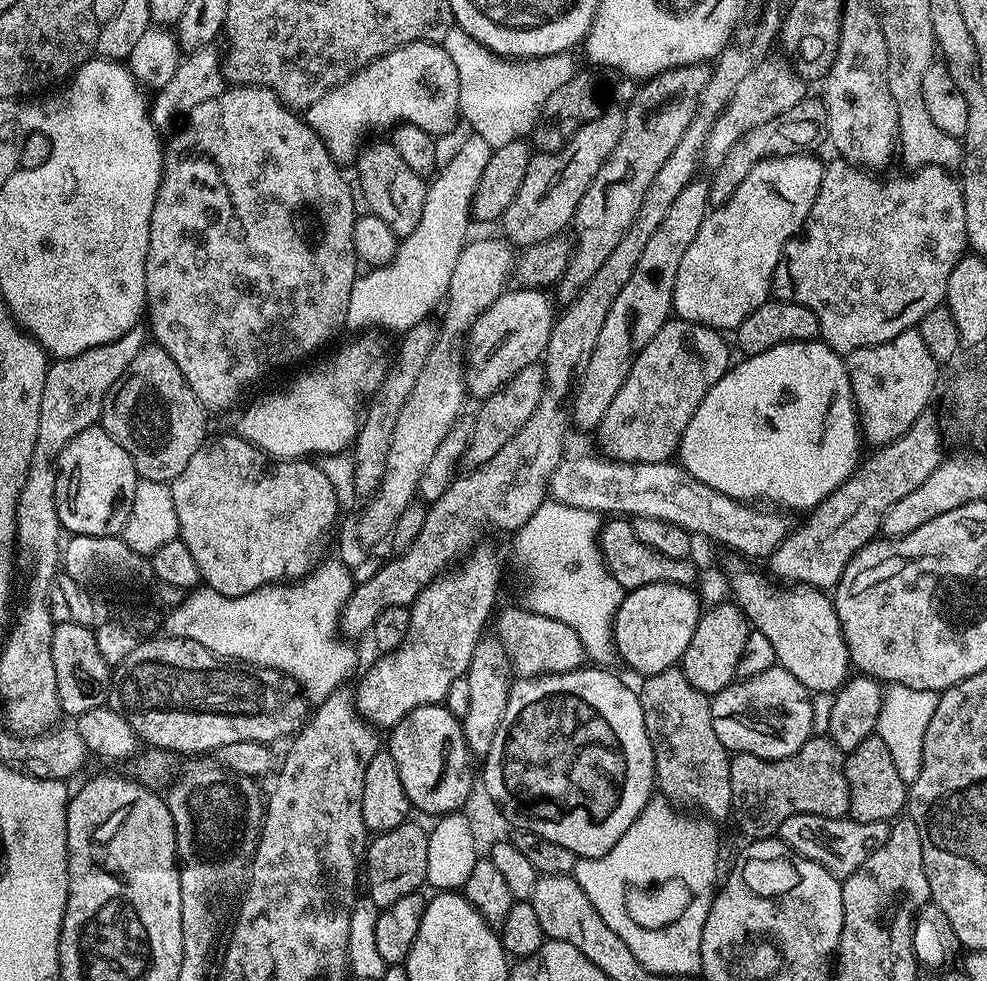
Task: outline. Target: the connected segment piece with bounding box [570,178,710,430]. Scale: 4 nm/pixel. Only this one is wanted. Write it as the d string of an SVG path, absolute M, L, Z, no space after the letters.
M694 179L678 198L674 198L666 218L662 218L662 226L658 226L650 242L646 242L646 250L642 250L642 258L638 258L630 282L626 282L618 298L614 298L614 306L610 306L610 314L606 314L606 322L602 322L598 342L594 342L594 350L588 353L583 365L584 377L580 380L576 401L573 399L570 404L575 427L577 424L580 428L599 429L606 410L610 410L610 402L614 402L614 394L622 390L622 382L626 382L638 354L642 354L646 342L650 342L673 315L672 299L678 266L710 211L708 186L707 179Z

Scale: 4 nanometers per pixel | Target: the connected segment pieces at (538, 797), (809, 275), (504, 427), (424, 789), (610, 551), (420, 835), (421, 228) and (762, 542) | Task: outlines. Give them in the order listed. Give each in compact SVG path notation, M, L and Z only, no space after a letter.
M585 666L553 676L530 676L517 679L512 689L508 691L506 714L502 714L498 734L494 734L494 746L490 746L488 755L482 760L484 788L496 800L497 806L500 807L513 829L533 832L542 838L550 838L550 842L558 842L558 846L566 846L566 850L570 850L577 858L586 860L606 854L614 846L614 842L618 842L618 838L622 838L622 834L630 830L630 826L642 814L648 801L653 799L656 784L656 763L652 753L652 743L646 734L646 722L639 695L633 689L631 692L614 673L608 671L612 670L604 666Z
M836 158L832 165L829 163L824 169L822 186L818 190L818 198L814 198L814 206L810 210L808 221L804 223L802 231L788 241L784 253L780 256L780 264L776 268L774 277L775 295L806 306L806 310L813 312L820 323L823 343L834 352L847 354L866 346L878 346L882 342L890 342L890 338L902 334L908 328L916 328L920 319L930 314L930 310L939 308L945 303L950 274L968 248L968 235L964 229L966 226L964 190L961 181L957 177L955 180L948 173L951 171L947 167L938 164L925 164L909 172L912 172L909 176L892 176L889 180L879 180L876 177L879 175L851 164L843 158Z
M543 363L528 364L518 370L518 374L514 374L514 378L510 378L510 382L506 382L500 391L481 403L484 405L477 410L476 416L474 415L472 441L464 451L463 463L475 466L490 462L490 458L494 458L494 454L498 454L498 450L502 450L502 446L506 446L506 442L510 442L510 438L514 438L514 434L518 434L518 430L522 430L522 426L530 422L530 414L538 410L538 402L545 398Z
M443 703L410 710L410 714L395 724L387 736L386 750L398 766L406 798L415 811L417 808L431 818L439 818L448 813L459 813L465 807L474 785L474 757L464 737L463 723L450 714Z
M608 518L603 521L598 533L600 559L607 568L614 582L625 590L641 588L647 584L683 584L692 586L698 580L698 568L692 565L691 559L674 560L658 554L650 546L636 540L631 523L624 518Z
M405 822L402 826L394 826L394 830L373 835L366 849L366 895L380 909L389 908L398 898L406 898L406 894L420 892L425 887L428 832L425 826L412 823Z
M468 134L468 137L465 138L464 141L461 142L460 145L456 148L456 153L453 154L452 157L449 158L448 161L443 161L442 167L431 177L430 183L428 184L428 193L426 194L426 202L422 206L422 218L418 218L418 226L414 226L414 230L409 234L409 236L403 237L399 241L398 247L396 249L396 257L385 268L374 268L364 273L357 275L356 281L354 282L354 286L350 290L350 306L348 307L348 318L346 321L347 327L352 328L360 328L356 330L376 330L378 326L384 326L386 328L390 328L397 332L397 334L403 333L410 328L413 328L415 324L425 323L429 319L428 315L431 314L432 311L439 309L441 305L443 305L447 295L448 295L448 287L450 286L450 278L454 274L454 265L458 263L458 258L462 254L462 250L464 249L464 245L469 243L470 235L468 236L468 220L470 221L470 209L472 206L472 196L476 192L476 187L478 186L478 182L482 178L482 173L486 171L486 166L490 163L490 154L492 153L492 146L489 142L486 142L485 139L480 138L475 134Z
M594 456L561 459L548 480L546 490L549 497L555 503L597 514L634 518L646 516L670 522L697 537L704 536L750 558L761 560L771 556L786 534L786 528L774 515L758 512L754 509L757 507L715 492L712 487L689 477L679 463L604 460Z

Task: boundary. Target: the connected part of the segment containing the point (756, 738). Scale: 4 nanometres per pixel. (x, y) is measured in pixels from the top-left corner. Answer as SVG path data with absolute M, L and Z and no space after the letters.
M773 666L754 674L754 678L736 680L711 697L714 734L729 753L745 752L767 760L781 760L794 754L814 735L812 696L794 674Z

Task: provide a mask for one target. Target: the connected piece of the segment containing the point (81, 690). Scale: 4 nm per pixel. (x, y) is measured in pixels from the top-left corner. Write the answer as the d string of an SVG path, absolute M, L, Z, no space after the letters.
M56 624L52 635L54 678L58 678L58 698L61 713L69 712L72 718L86 710L105 707L112 691L113 669L98 650L96 633L81 624Z

